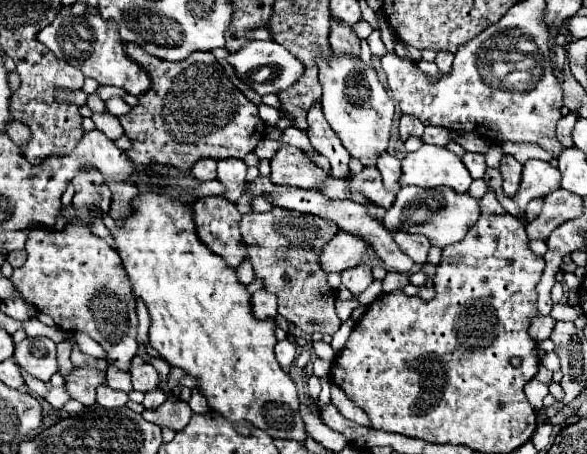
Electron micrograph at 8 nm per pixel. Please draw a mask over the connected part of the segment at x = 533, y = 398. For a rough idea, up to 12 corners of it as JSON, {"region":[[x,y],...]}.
{"region":[[532,379],[524,391],[530,405],[538,411],[548,395],[548,385]]}

